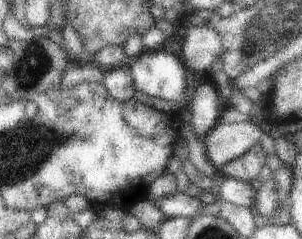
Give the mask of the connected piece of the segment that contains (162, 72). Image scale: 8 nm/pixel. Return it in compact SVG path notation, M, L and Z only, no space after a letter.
M144 50L132 60L127 67L137 91L185 107L189 71L182 60L160 50Z

